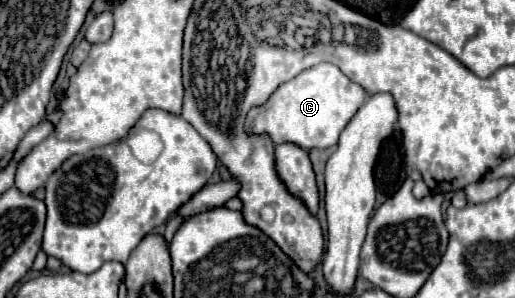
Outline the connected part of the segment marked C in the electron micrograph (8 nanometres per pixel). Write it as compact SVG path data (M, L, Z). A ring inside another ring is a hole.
M317 64L303 70L293 80L281 84L273 96L247 114L245 130L249 134L267 132L275 144L293 142L301 148L331 148L337 144L341 130L365 102L367 92L361 84L349 80L335 64Z

